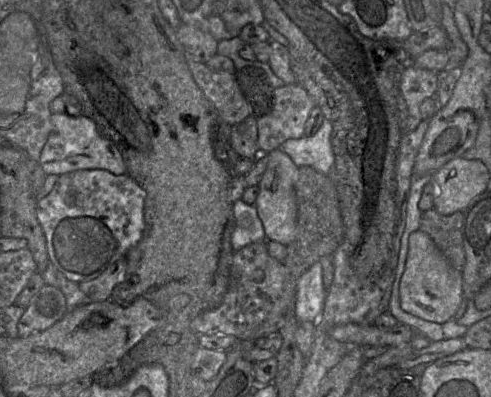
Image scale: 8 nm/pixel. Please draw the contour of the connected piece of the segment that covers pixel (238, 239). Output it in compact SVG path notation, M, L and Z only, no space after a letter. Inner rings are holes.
M239 199L233 203L233 212L235 217L235 228L231 236L231 245L234 251L238 251L255 242L268 241L265 238L262 222L257 214L256 207L253 204L247 204Z

